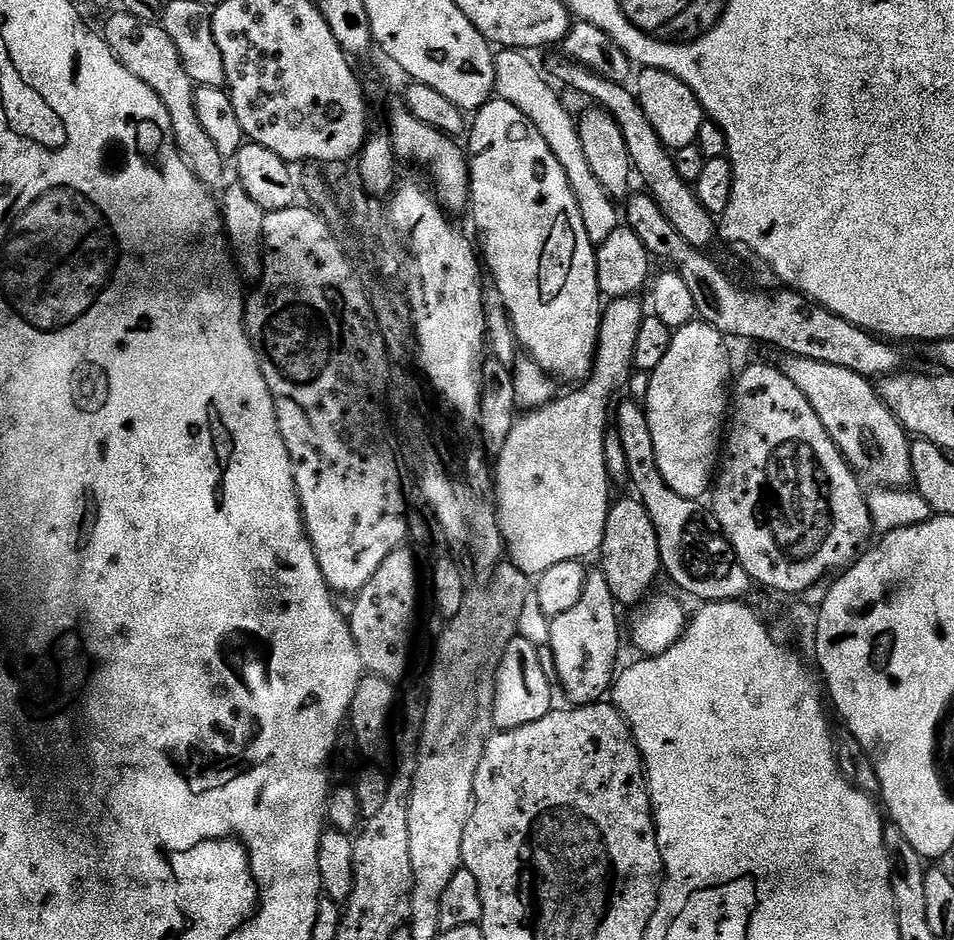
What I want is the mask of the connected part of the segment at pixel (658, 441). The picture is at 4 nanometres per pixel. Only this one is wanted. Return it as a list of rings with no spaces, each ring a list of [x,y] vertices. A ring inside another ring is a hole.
[[[699,318],[691,320],[686,326],[673,331],[672,345],[666,352],[666,358],[662,358],[662,362],[658,362],[656,369],[647,377],[648,425],[654,438],[656,461],[662,470],[662,478],[666,478],[670,490],[691,500],[700,500],[707,492],[709,495],[722,456],[722,441],[726,436],[726,421],[730,416],[730,385],[734,380],[727,343],[729,341],[724,333],[712,324]]]

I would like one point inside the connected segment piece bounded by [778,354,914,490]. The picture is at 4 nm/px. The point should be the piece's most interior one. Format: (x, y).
(849, 406)

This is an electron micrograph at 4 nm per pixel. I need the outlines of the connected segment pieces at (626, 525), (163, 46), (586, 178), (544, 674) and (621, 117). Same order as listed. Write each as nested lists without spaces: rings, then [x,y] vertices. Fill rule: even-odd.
[[[617,499],[612,504],[605,530],[603,556],[602,571],[608,579],[610,590],[616,595],[621,605],[638,603],[655,586],[656,579],[662,576],[660,543],[656,526],[643,500]]]
[[[127,10],[119,11],[113,11],[113,16],[102,27],[102,35],[108,42],[108,48],[131,73],[142,78],[162,98],[170,114],[173,141],[177,149],[189,161],[189,167],[200,180],[207,187],[215,188],[224,178],[226,160],[198,118],[198,112],[194,108],[196,85],[185,70],[176,44],[161,25],[142,20]]]
[[[505,48],[502,54],[496,56],[496,92],[502,94],[503,99],[514,102],[528,117],[538,126],[540,133],[548,140],[548,145],[554,150],[556,157],[562,162],[566,174],[570,178],[570,186],[578,198],[578,206],[582,210],[582,218],[586,222],[588,237],[593,244],[599,246],[603,240],[610,238],[616,228],[621,227],[622,212],[618,209],[617,201],[608,195],[608,191],[602,186],[590,168],[590,162],[586,160],[586,154],[582,148],[582,138],[579,134],[572,136],[554,136],[552,132],[568,131],[575,133],[578,128],[578,120],[568,113],[566,105],[560,101],[558,93],[552,89],[553,81],[540,73],[540,68],[531,60],[529,53],[523,48]]]
[[[524,634],[517,635],[515,640],[506,646],[506,654],[499,656],[500,665],[496,671],[496,693],[492,703],[492,722],[497,729],[517,728],[530,722],[538,722],[538,718],[546,718],[546,714],[553,711],[552,684],[548,681],[548,672],[540,661],[540,652],[532,640],[527,640]]]
[[[567,58],[559,59],[553,62],[551,75],[574,91],[594,99],[591,101],[604,107],[615,117],[623,128],[623,136],[626,138],[627,149],[630,150],[633,169],[639,175],[641,173],[650,184],[649,189],[659,204],[663,206],[663,212],[669,222],[678,230],[682,238],[686,238],[695,248],[702,250],[710,247],[708,245],[718,236],[717,217],[703,206],[695,189],[685,183],[678,174],[675,157],[658,136],[649,119],[646,118],[645,111],[640,107],[639,97],[627,85],[610,80],[587,68],[584,64],[578,64]]]

